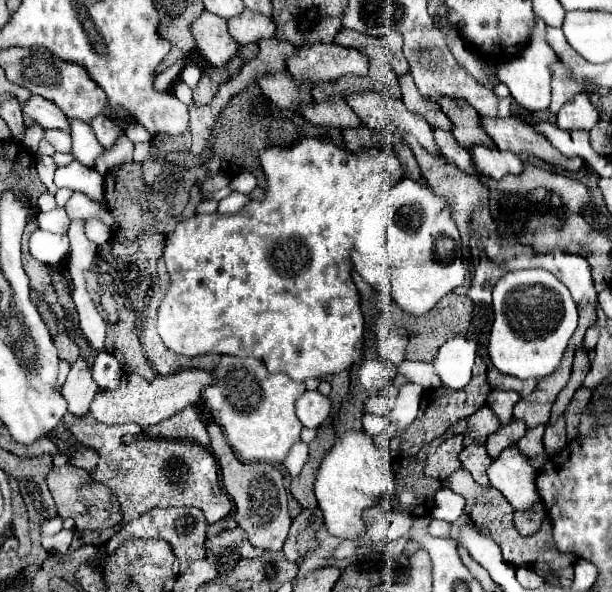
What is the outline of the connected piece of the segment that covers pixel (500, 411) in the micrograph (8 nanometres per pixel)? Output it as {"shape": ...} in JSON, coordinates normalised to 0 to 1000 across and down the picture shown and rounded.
{"shape":[[[802,659],[802,666],[796,669],[796,686],[809,696],[809,703],[815,706],[815,713],[832,713],[835,709],[835,693],[838,682],[848,676],[848,666],[842,662],[825,662],[825,659]]]}

